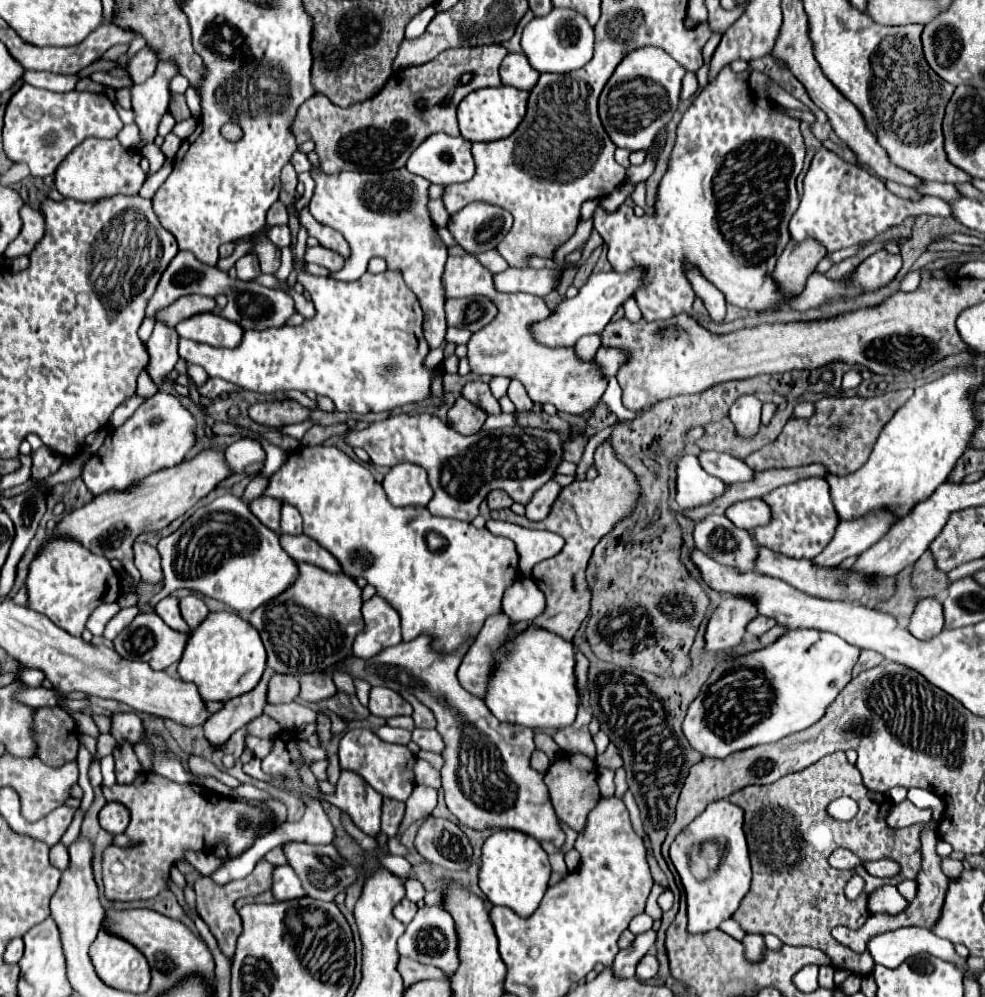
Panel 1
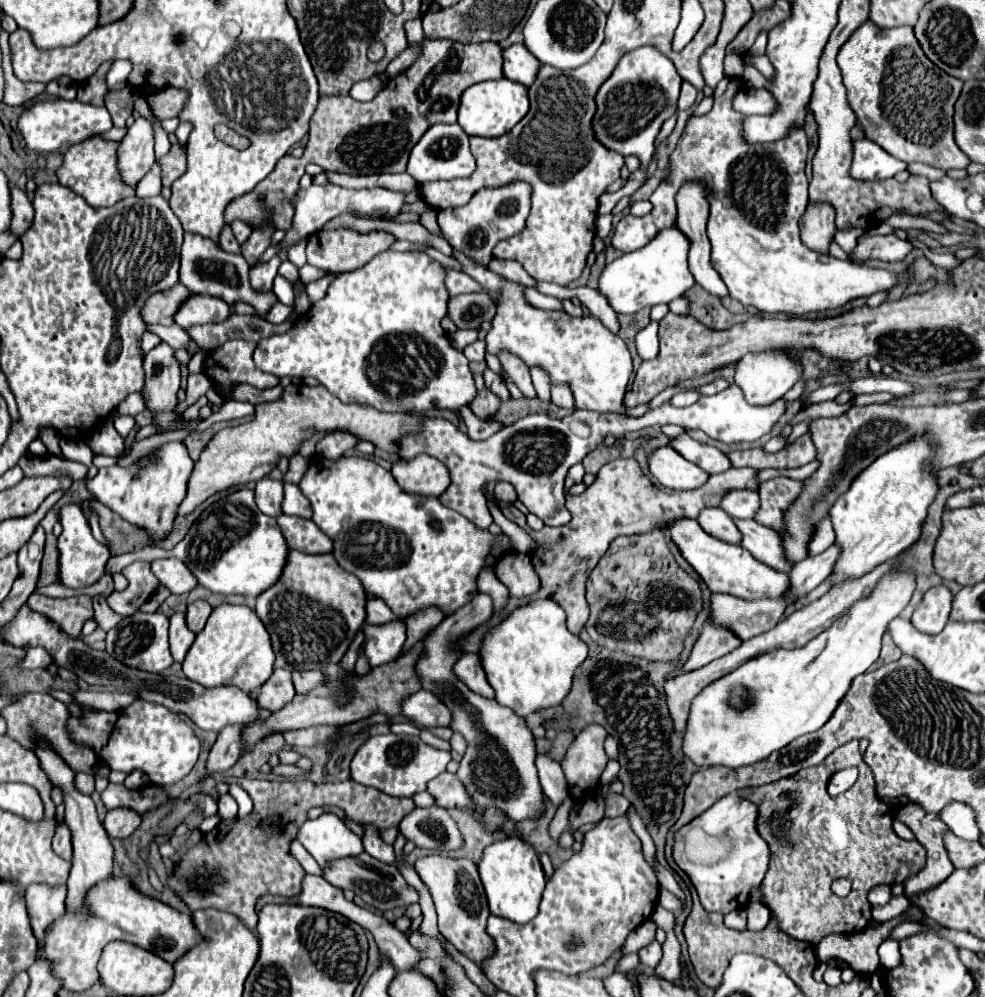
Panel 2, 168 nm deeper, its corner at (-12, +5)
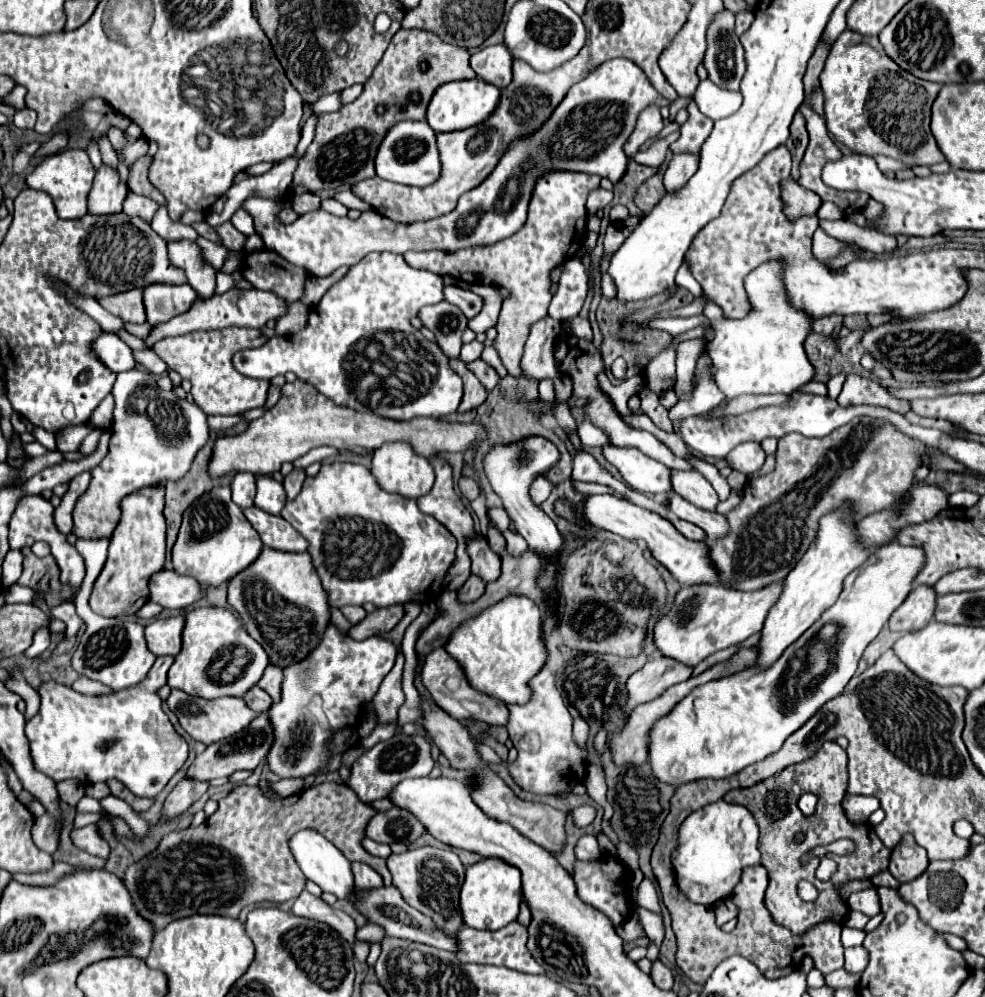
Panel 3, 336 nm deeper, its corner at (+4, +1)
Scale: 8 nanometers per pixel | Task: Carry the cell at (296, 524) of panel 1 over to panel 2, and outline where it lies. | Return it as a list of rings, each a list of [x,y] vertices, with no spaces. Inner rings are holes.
[[[284,482],[284,500],[282,500],[282,512],[290,516],[300,516],[300,518],[310,518],[310,504],[308,498],[300,492],[296,484]]]

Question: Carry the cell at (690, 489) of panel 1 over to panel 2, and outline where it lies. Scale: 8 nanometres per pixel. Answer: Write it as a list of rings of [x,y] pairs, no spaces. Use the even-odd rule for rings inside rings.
[[[668,446],[656,448],[648,454],[648,468],[662,486],[672,490],[700,488],[700,484],[708,480],[708,474],[702,472],[702,468],[688,464],[688,460],[684,460],[678,452],[672,452]]]

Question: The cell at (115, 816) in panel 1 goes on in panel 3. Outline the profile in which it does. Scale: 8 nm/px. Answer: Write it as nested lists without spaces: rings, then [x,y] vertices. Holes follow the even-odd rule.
[[[90,824],[90,826],[84,826],[84,828],[76,828],[72,832],[72,840],[78,848],[90,852],[90,854],[96,854],[96,856],[102,856],[102,858],[108,858],[108,852],[110,852],[110,846],[108,842],[102,838],[100,830],[96,824]]]

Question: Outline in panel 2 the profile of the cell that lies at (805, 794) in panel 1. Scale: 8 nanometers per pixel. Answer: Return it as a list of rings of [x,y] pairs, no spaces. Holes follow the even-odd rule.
[[[850,740],[848,744],[840,746],[818,766],[810,766],[790,778],[782,778],[772,784],[738,790],[738,794],[758,806],[760,810],[758,828],[772,848],[770,868],[760,886],[764,902],[770,908],[770,912],[778,918],[780,928],[796,940],[808,940],[810,944],[818,944],[828,934],[842,934],[842,932],[848,934],[848,932],[864,930],[872,920],[870,914],[872,908],[866,898],[868,890],[878,884],[890,884],[890,886],[902,884],[908,876],[916,874],[924,866],[926,860],[924,846],[916,840],[912,842],[902,840],[892,830],[892,808],[876,796],[874,776],[872,770],[862,760],[862,754],[858,750],[858,740]],[[850,766],[856,766],[860,770],[856,784],[846,792],[838,794],[836,798],[832,798],[826,790],[830,776],[836,770],[844,770]],[[836,878],[848,878],[852,882],[850,896],[838,898],[832,894],[830,884]]]

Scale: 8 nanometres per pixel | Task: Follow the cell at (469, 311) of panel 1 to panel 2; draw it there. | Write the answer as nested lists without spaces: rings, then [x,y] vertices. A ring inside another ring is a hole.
[[[460,294],[448,302],[448,316],[458,328],[480,328],[484,320],[494,318],[496,304],[486,294]]]

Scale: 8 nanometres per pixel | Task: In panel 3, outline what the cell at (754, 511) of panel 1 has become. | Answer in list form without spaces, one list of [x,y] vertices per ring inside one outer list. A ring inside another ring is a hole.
[[[672,470],[672,486],[676,494],[680,494],[682,498],[686,498],[688,502],[692,502],[698,508],[714,512],[720,502],[716,490],[710,486],[710,482],[700,472]]]

